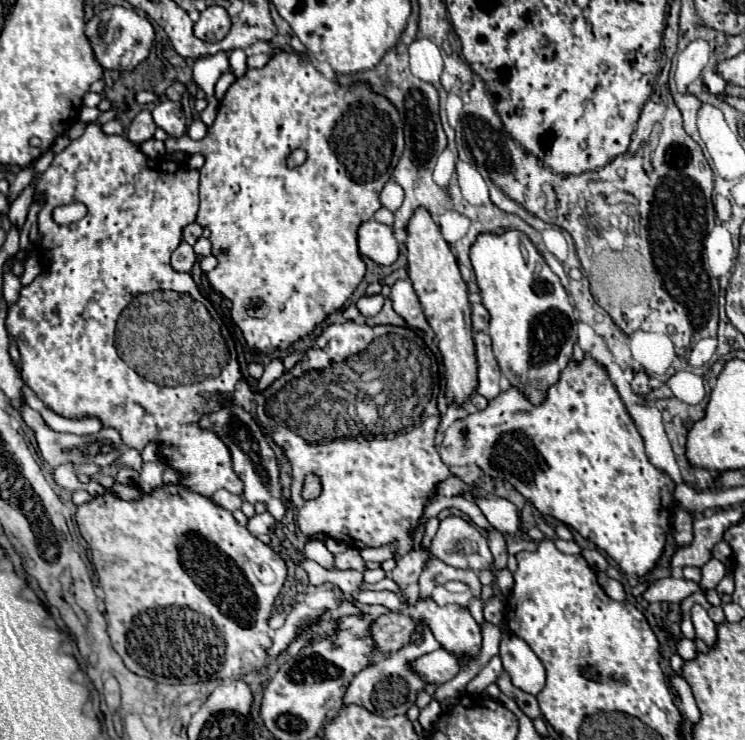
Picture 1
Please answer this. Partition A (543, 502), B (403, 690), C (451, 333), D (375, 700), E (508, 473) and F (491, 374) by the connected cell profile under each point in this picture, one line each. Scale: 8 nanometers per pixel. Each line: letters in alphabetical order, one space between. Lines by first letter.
A E
B D
C
F

